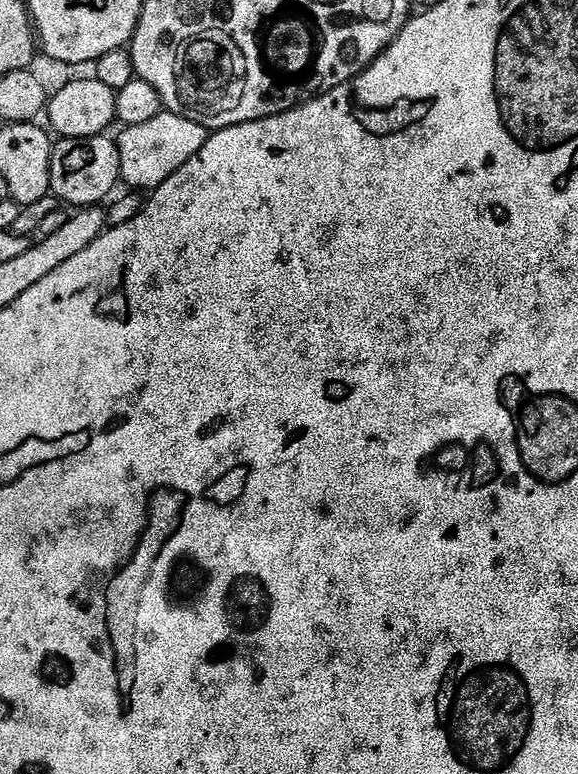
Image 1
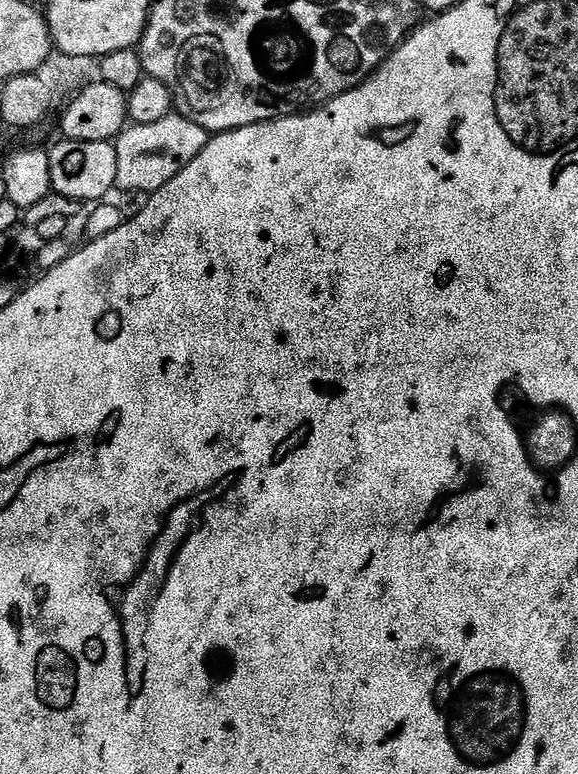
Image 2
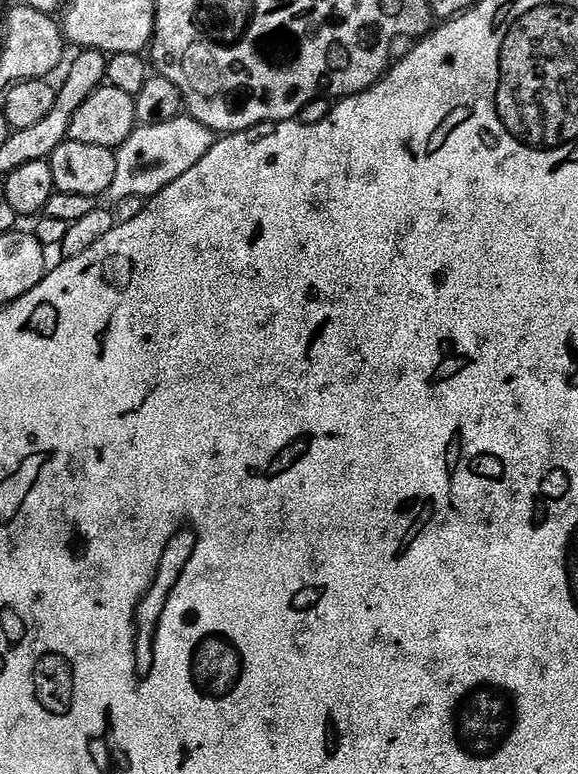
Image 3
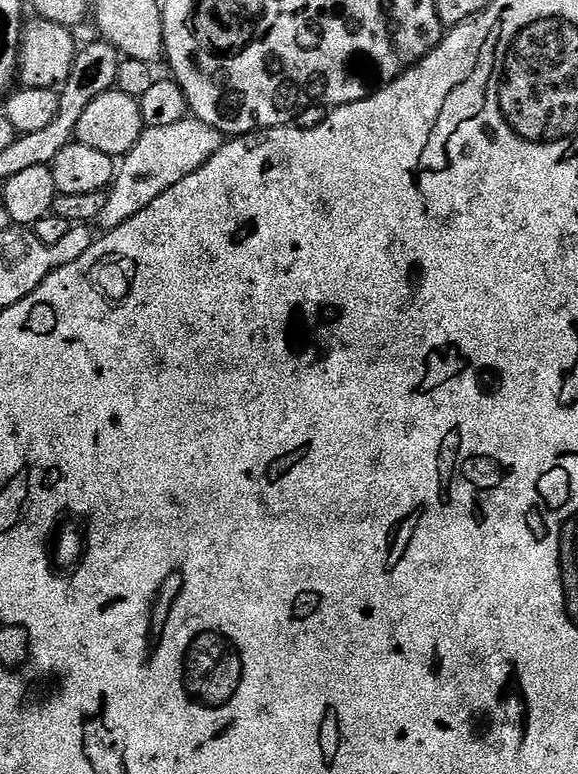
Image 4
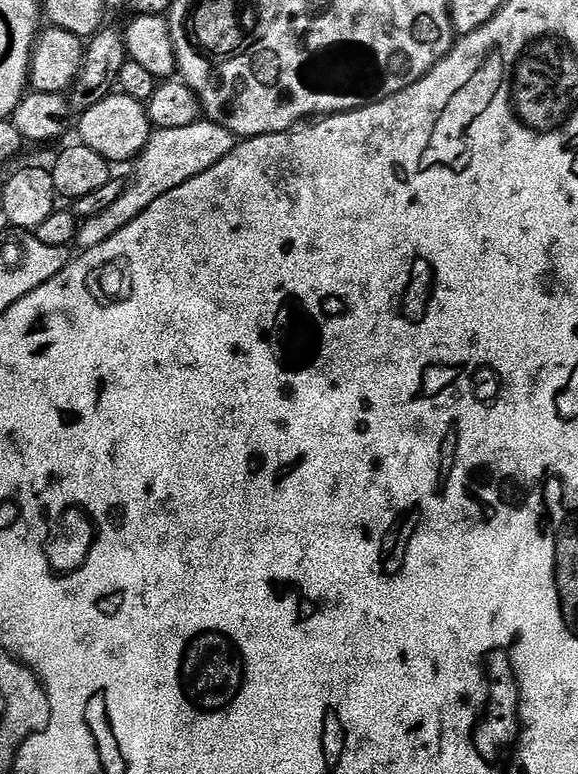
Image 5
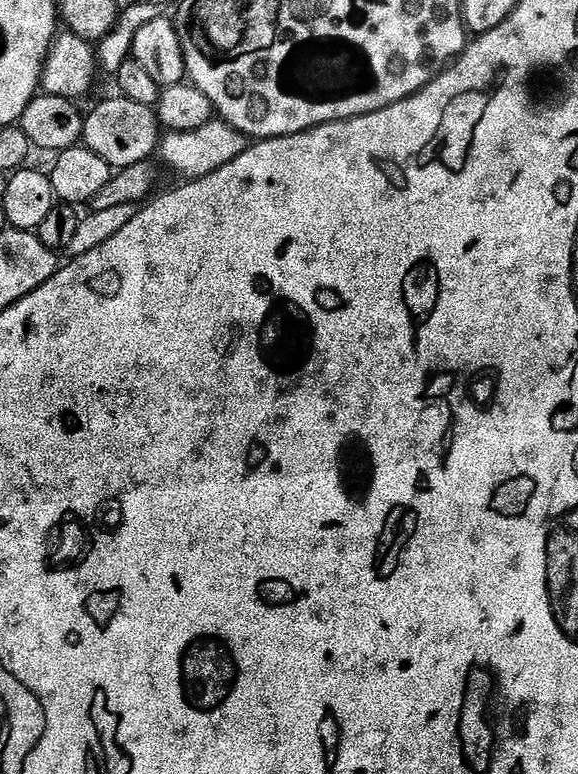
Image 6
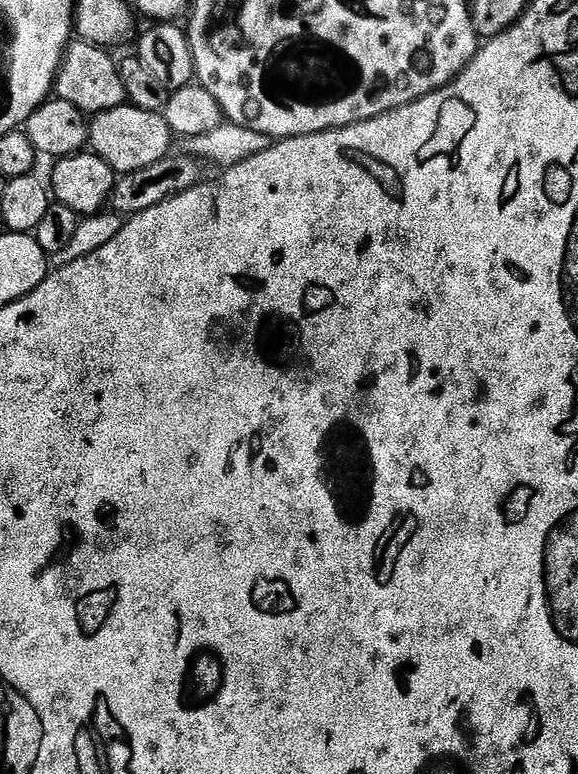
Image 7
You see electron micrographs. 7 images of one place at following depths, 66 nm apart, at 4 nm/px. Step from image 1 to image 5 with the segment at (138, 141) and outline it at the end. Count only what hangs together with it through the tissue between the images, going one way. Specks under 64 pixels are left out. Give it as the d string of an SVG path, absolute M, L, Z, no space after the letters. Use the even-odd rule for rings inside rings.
M207 118L195 120L190 126L181 126L175 130L155 129L148 139L148 145L136 157L136 173L133 174L132 181L129 179L125 183L124 193L118 198L118 202L114 202L110 210L94 214L94 218L79 221L75 247L83 250L102 246L102 242L106 242L106 238L114 238L114 234L118 234L122 226L130 226L130 222L134 222L134 218L138 218L138 214L142 214L142 210L150 206L150 202L158 202L162 194L182 186L182 182L190 182L190 178L222 162L222 158L226 158L226 154L230 154L230 150L234 150L237 143L236 135Z

